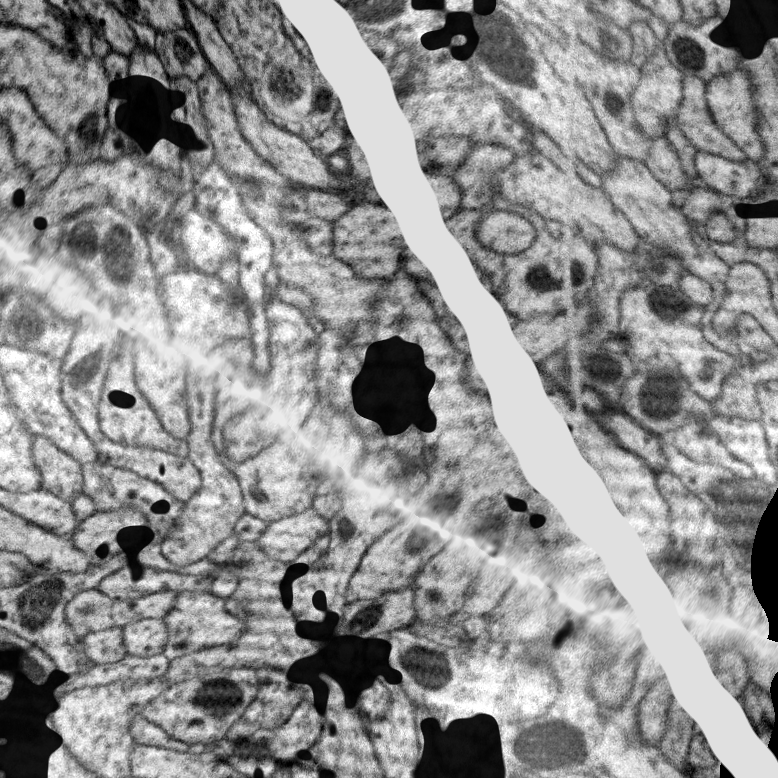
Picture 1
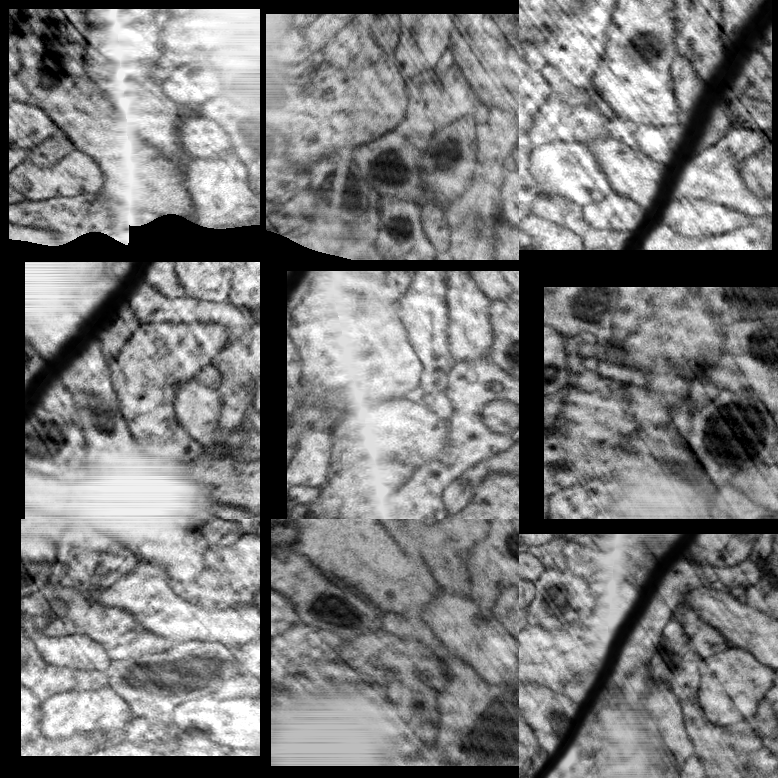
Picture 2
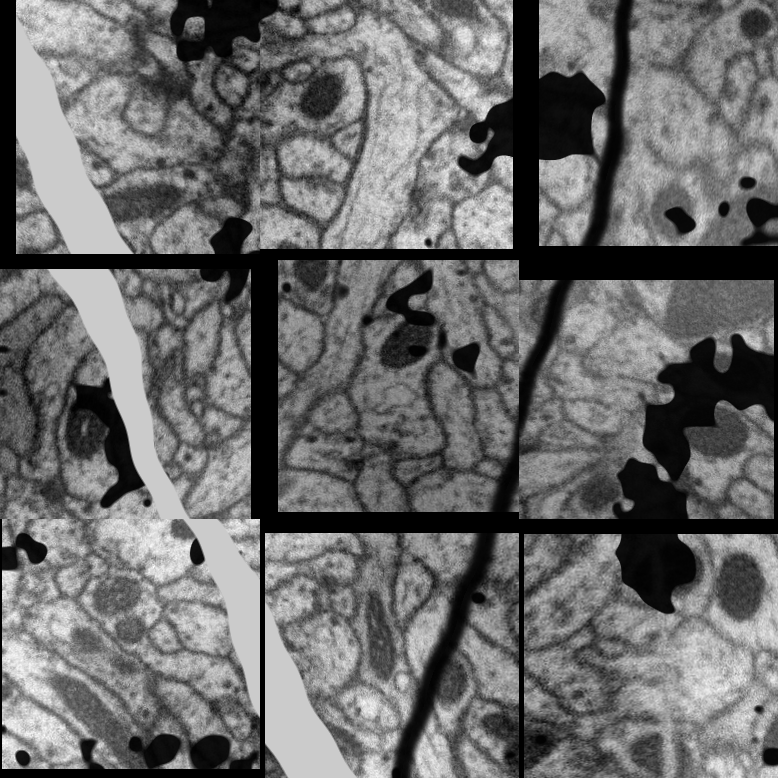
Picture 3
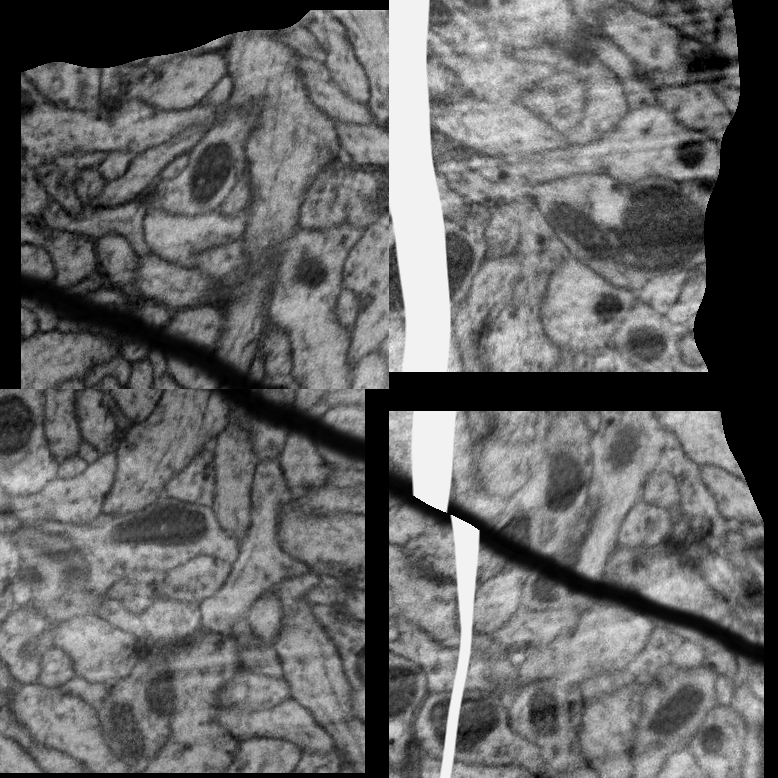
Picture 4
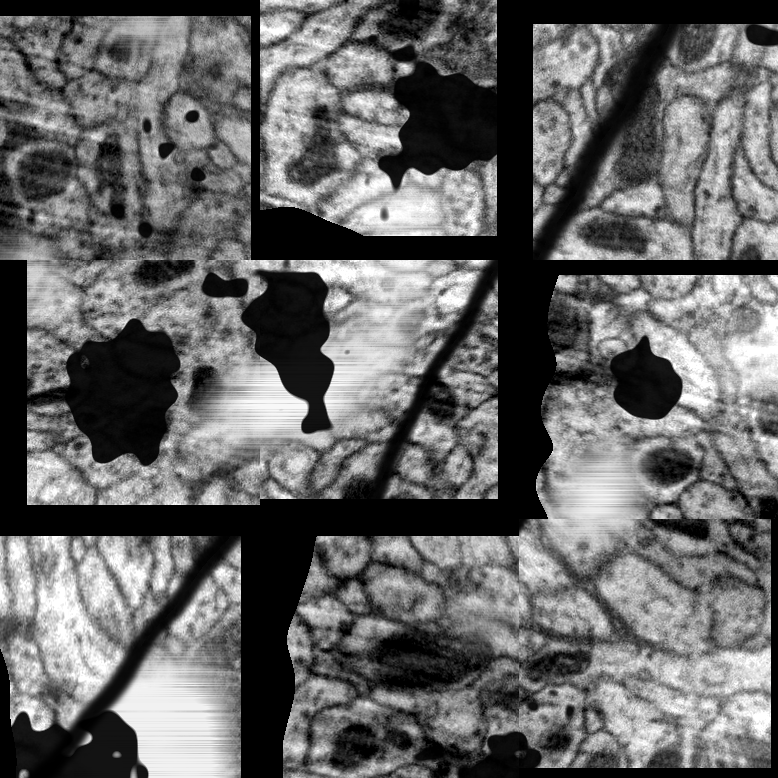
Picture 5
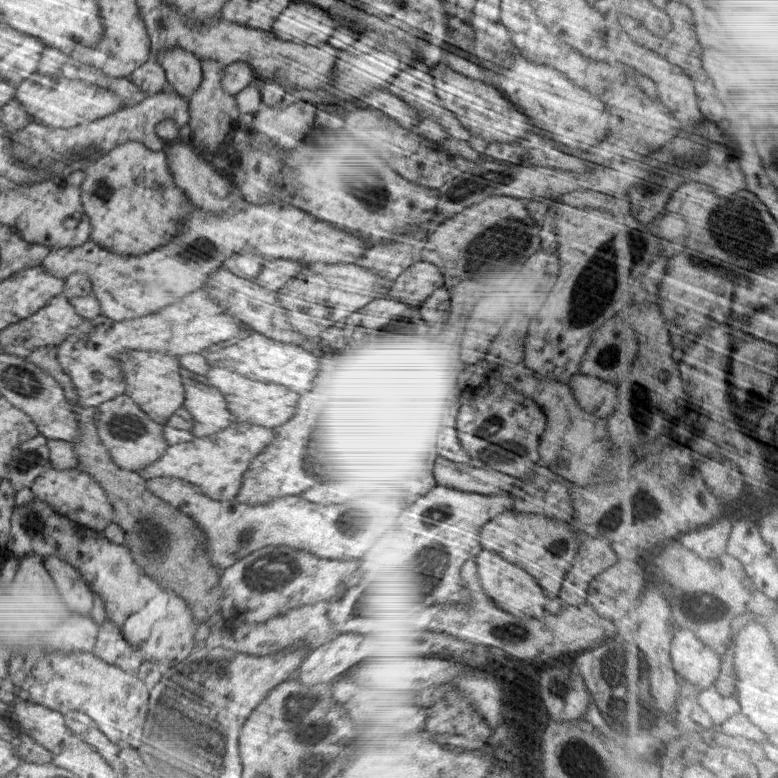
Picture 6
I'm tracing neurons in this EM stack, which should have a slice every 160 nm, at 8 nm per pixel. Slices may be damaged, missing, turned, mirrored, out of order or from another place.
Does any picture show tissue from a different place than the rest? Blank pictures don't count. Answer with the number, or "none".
none

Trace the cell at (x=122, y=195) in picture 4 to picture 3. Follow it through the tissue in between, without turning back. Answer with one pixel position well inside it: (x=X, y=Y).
(x=406, y=108)

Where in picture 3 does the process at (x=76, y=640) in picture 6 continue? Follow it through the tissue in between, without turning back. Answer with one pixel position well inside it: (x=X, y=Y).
(x=123, y=601)

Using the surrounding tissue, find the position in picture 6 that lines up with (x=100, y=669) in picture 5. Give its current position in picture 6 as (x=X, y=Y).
(x=48, y=666)

